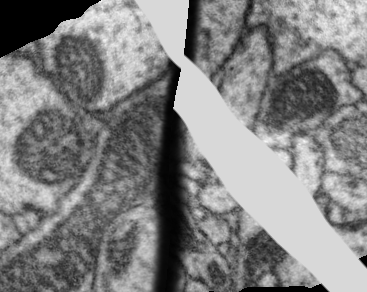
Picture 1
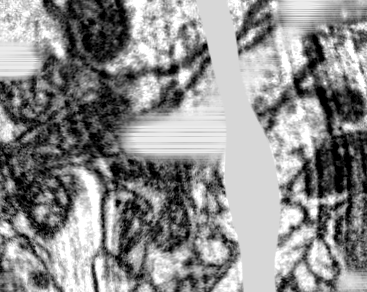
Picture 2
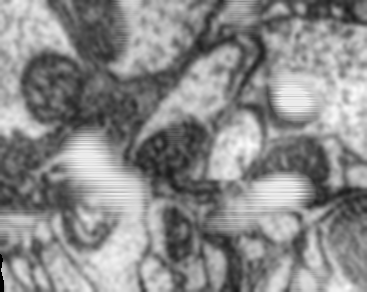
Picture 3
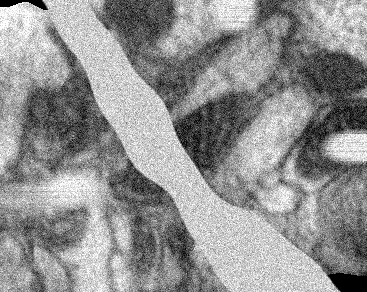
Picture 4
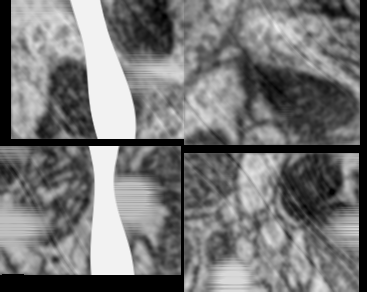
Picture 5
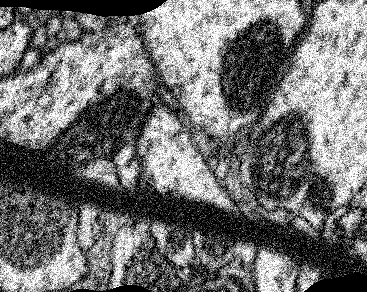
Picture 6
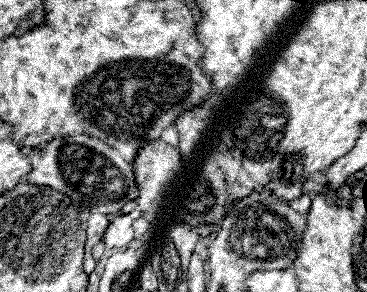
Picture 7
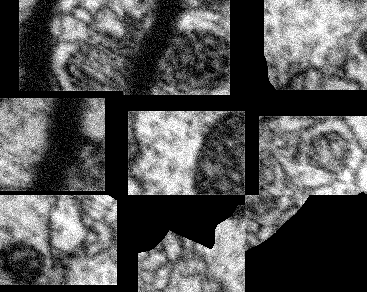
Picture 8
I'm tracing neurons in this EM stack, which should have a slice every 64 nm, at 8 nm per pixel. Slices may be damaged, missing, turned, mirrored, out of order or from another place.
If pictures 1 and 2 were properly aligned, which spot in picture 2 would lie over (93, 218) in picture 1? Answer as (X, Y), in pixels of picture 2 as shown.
(32, 158)

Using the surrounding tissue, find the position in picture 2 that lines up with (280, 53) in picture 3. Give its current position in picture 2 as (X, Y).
(326, 51)

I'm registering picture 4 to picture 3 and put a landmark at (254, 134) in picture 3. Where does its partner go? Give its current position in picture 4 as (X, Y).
(310, 97)

